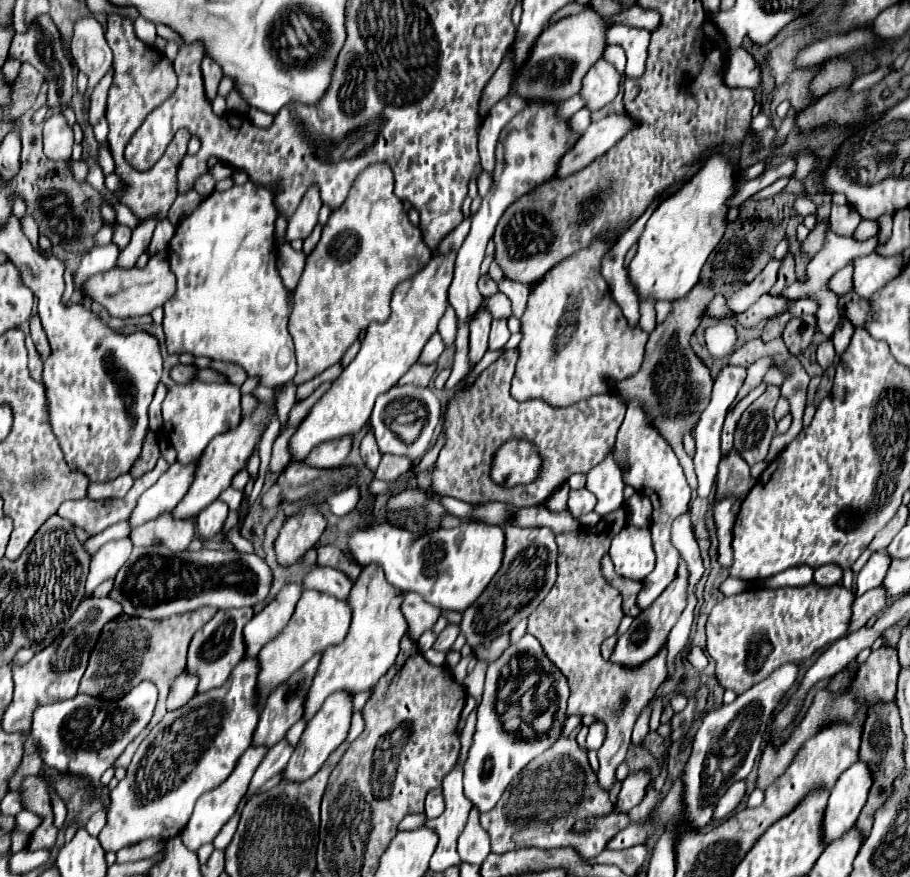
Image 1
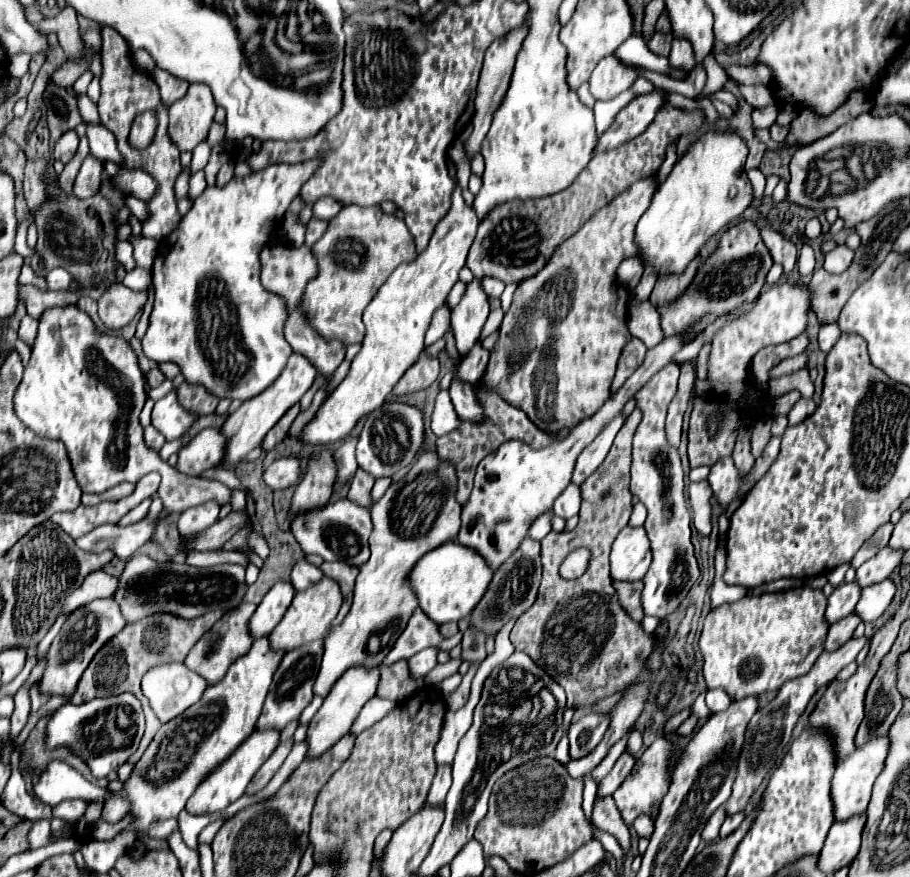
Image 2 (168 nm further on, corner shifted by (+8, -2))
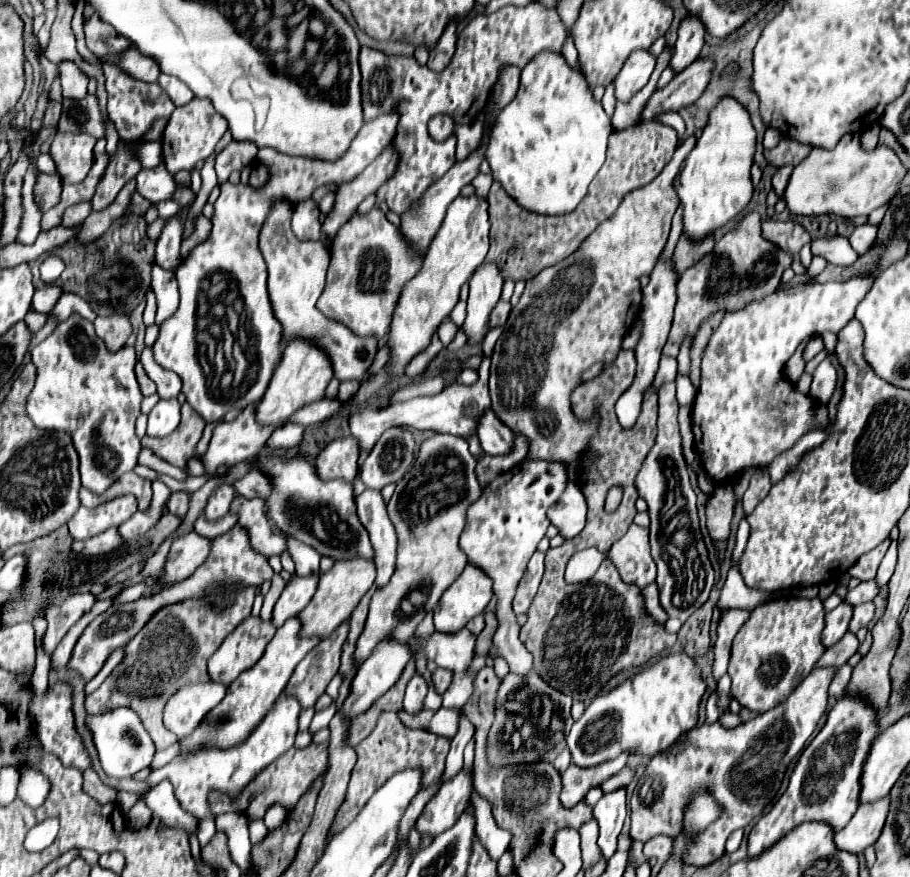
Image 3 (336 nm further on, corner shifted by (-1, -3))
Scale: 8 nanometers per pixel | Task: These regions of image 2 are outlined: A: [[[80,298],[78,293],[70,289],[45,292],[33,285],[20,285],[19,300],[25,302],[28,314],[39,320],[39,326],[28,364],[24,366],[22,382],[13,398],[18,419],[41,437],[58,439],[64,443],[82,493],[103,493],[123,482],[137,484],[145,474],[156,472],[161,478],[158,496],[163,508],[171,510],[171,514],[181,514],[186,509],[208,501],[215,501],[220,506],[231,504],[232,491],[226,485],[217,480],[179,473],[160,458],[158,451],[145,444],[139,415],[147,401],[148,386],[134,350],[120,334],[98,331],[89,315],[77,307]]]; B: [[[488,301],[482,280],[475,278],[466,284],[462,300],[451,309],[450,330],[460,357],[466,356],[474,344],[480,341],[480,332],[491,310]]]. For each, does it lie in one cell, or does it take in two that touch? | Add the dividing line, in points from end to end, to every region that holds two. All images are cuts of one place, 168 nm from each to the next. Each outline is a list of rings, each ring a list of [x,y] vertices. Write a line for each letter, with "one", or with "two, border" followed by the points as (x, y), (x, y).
A: two, border (76, 306), (65, 305), (63, 307), (49, 308), (39, 319)
B: one

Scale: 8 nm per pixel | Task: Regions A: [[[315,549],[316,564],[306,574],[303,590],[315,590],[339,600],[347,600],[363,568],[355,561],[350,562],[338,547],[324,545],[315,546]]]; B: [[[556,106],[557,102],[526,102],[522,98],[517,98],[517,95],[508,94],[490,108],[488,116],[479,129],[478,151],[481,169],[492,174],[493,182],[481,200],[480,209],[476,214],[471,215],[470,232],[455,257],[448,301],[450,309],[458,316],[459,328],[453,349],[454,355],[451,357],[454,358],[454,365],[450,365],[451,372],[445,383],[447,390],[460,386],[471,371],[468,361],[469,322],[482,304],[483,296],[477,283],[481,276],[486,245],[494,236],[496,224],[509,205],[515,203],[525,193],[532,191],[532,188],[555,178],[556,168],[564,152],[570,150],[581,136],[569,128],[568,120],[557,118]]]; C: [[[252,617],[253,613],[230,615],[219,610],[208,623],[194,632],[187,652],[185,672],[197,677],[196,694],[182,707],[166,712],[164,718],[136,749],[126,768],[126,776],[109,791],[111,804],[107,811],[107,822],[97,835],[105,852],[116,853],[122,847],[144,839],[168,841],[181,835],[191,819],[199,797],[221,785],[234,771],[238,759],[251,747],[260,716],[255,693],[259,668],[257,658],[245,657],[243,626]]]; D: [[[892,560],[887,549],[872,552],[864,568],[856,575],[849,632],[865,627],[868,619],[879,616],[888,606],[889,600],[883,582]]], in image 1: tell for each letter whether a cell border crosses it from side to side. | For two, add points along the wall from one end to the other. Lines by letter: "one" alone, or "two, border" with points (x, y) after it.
A: two, border (315, 566), (325, 565), (339, 568), (344, 570), (354, 580)
B: two, border (529, 102), (501, 131), (497, 140), (495, 166), (492, 173)
C: two, border (244, 655), (233, 667), (231, 673), (222, 684), (196, 694)
D: two, border (882, 584), (880, 583), (855, 596)

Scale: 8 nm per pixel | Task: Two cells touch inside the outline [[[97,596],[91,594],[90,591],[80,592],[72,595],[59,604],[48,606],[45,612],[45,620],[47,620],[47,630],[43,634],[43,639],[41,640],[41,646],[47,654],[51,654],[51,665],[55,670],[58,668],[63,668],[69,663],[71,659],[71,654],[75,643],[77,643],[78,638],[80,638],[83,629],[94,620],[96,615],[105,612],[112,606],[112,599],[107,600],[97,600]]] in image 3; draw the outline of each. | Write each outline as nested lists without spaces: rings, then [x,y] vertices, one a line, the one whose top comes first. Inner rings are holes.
[[[90,591],[80,592],[64,602],[47,607],[44,619],[48,626],[41,640],[41,646],[47,654],[53,653],[71,626],[94,608],[97,598]]]
[[[112,599],[100,600],[94,604],[94,608],[87,612],[87,614],[83,615],[83,617],[73,626],[71,629],[65,634],[64,638],[59,641],[59,645],[56,650],[51,653],[51,665],[55,670],[58,668],[63,668],[66,664],[69,663],[69,659],[71,659],[71,654],[75,643],[77,643],[78,638],[80,638],[83,629],[90,623],[90,621],[94,620],[96,615],[105,612],[106,609],[109,609],[112,606]]]

